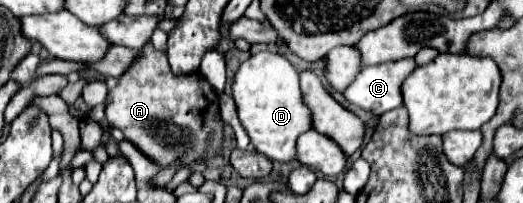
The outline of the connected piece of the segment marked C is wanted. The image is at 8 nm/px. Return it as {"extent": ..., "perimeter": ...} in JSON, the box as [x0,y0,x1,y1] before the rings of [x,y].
{"extent":[343,57,417,115],"perimeter":[[[413,57],[363,67],[343,95],[355,105],[373,111],[375,115],[383,115],[385,111],[403,105],[401,85],[415,71],[415,67],[417,63]]]}

